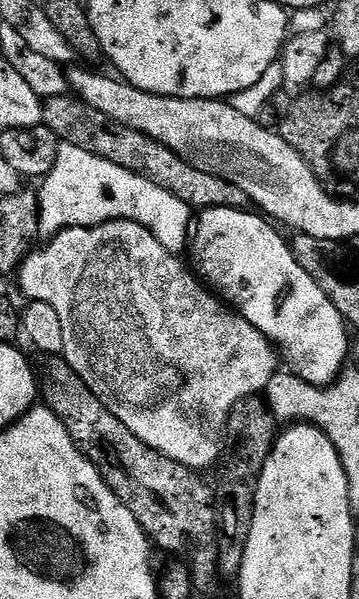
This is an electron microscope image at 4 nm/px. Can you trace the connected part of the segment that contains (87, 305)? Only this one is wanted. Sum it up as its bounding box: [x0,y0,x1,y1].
[18,221,278,472]

